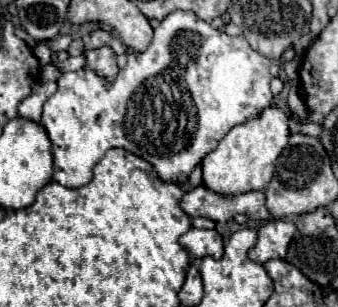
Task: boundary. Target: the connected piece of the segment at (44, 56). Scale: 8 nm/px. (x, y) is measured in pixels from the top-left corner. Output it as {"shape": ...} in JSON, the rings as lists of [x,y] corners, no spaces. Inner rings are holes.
{"shape":[[[46,41],[39,42],[39,46],[33,50],[36,58],[39,58],[39,63],[41,66],[51,63],[52,52],[47,45]]]}

